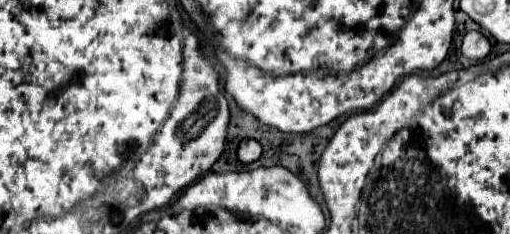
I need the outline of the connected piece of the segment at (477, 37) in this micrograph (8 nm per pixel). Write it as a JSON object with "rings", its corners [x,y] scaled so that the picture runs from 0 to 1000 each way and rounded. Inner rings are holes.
{"rings":[[[927,128],[927,137],[916,137],[916,145],[908,154],[904,222],[908,222],[916,248],[924,248],[924,256],[947,256],[947,248],[963,222],[963,188],[959,188],[959,171],[955,171],[943,137]]]}

